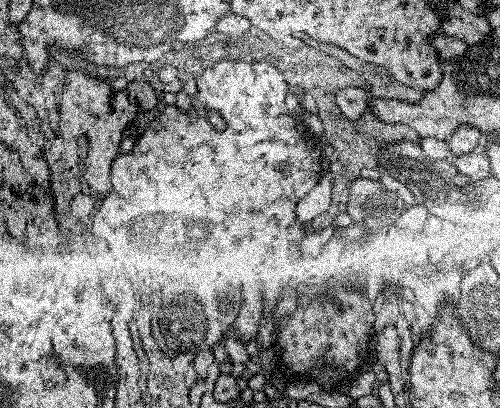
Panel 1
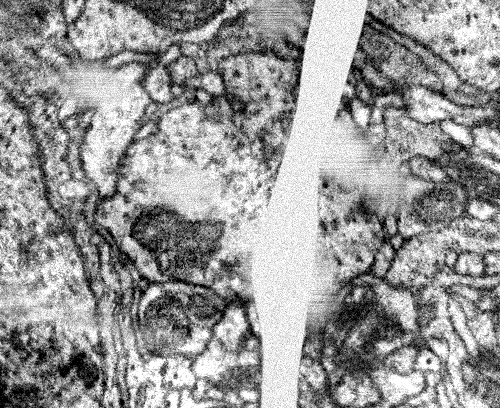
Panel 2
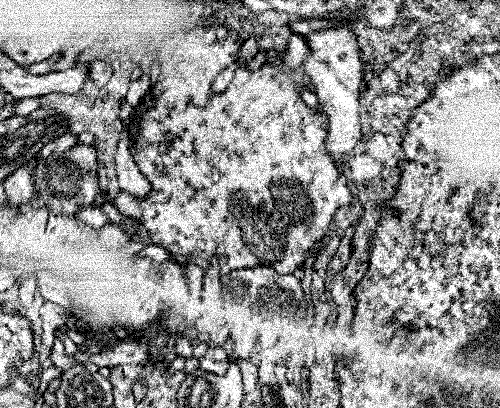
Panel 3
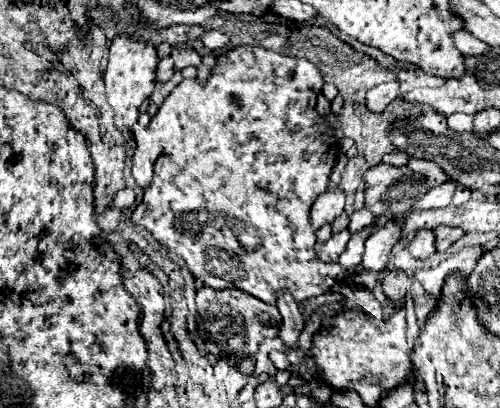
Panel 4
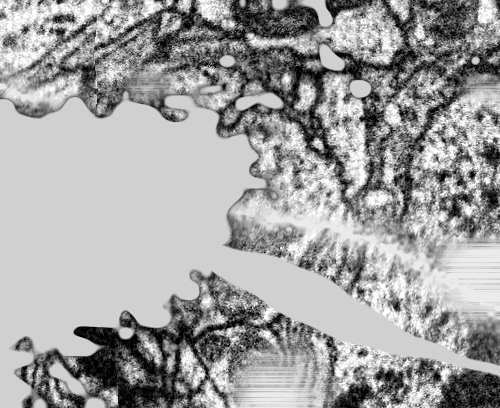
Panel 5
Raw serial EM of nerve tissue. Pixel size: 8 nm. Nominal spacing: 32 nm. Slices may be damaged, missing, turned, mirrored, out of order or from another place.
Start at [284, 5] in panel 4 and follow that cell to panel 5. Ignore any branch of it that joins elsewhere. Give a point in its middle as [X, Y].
[167, 24]

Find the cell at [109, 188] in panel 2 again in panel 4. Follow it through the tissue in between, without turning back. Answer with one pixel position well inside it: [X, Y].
[130, 79]

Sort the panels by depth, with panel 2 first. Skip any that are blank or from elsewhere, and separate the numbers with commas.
2, 5, 3, 1, 4

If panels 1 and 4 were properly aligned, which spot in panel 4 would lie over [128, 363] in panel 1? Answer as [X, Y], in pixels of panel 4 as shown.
[161, 367]

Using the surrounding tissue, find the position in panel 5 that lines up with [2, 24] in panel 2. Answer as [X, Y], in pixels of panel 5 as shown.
[472, 34]

